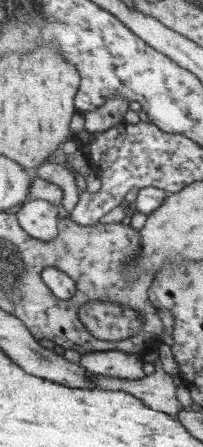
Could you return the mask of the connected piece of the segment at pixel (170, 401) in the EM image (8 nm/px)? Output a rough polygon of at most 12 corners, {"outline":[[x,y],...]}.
{"outline":[[155,362],[140,380],[94,374],[101,390],[128,391],[178,420],[178,381]]}

